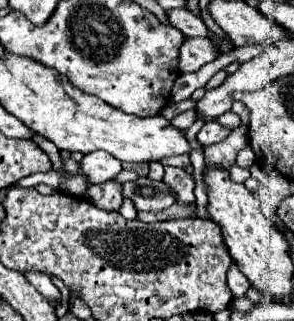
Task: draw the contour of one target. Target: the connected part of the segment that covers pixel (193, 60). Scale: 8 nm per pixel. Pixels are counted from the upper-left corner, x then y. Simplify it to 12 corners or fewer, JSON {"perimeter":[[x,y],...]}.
{"perimeter":[[185,39],[179,72],[193,73],[221,55],[211,39]]}

